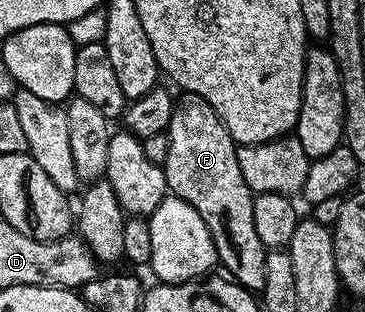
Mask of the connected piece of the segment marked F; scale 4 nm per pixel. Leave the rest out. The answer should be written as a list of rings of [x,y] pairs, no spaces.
[[[184,92],[176,100],[171,121],[169,122],[168,136],[169,148],[167,149],[167,161],[165,162],[165,176],[169,186],[170,196],[187,201],[199,217],[203,217],[203,225],[213,238],[213,244],[217,250],[217,258],[220,266],[242,287],[254,293],[264,292],[265,289],[265,252],[266,248],[259,241],[255,233],[254,218],[252,216],[253,199],[255,193],[243,181],[243,173],[239,169],[239,157],[237,156],[238,144],[234,143],[231,133],[221,124],[219,113],[199,97],[199,93]]]

